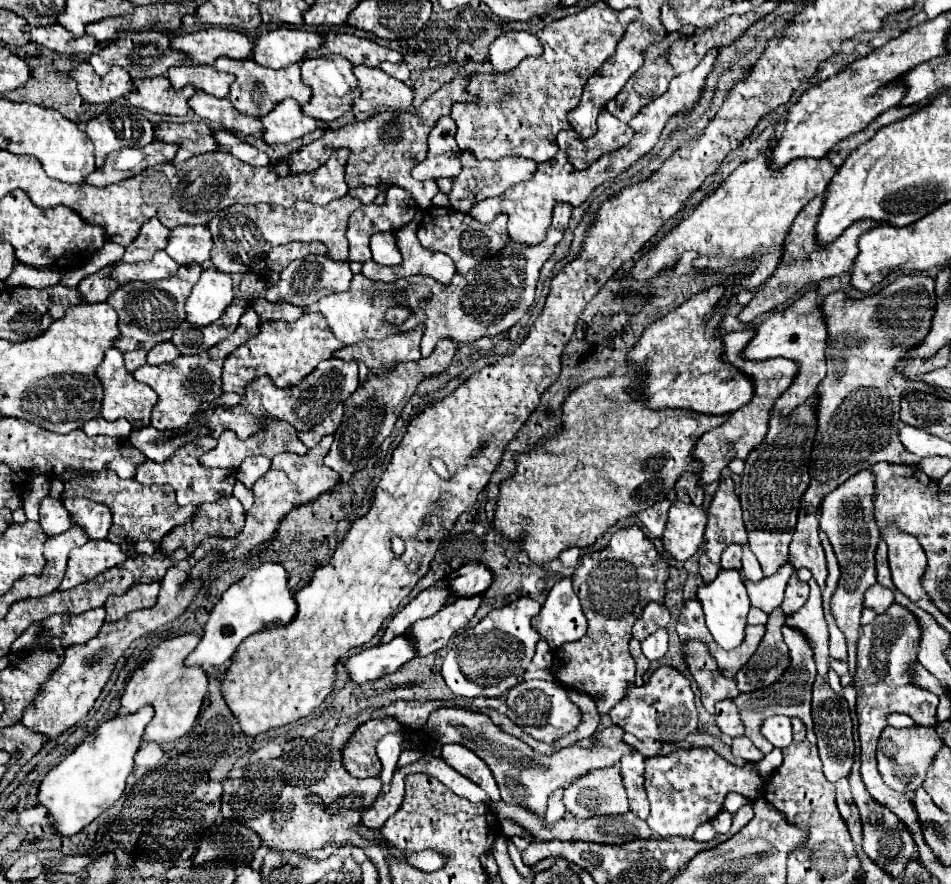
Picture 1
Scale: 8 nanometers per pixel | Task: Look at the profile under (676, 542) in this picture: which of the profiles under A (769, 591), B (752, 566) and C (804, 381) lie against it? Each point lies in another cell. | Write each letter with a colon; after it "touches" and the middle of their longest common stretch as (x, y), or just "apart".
A: apart
B: apart
C: apart

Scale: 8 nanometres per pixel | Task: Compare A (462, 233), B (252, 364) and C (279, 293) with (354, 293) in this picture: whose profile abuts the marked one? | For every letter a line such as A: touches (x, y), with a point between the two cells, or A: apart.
A: touches (483, 259)
B: touches (328, 325)
C: touches (338, 292)

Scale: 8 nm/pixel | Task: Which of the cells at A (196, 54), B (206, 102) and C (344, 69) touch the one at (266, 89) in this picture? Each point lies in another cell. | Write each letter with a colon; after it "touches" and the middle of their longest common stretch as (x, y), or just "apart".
A: touches (230, 58)
B: touches (241, 111)
C: touches (305, 84)

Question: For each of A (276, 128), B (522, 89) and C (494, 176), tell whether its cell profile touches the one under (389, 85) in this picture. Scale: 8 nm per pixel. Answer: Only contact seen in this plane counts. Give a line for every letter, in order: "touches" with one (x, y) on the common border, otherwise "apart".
A: apart
B: apart
C: apart

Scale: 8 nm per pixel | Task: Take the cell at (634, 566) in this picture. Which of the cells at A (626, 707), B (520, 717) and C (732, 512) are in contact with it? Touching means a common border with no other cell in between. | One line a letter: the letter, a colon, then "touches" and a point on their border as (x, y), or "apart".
A: touches (622, 698)
B: touches (561, 685)
C: apart

